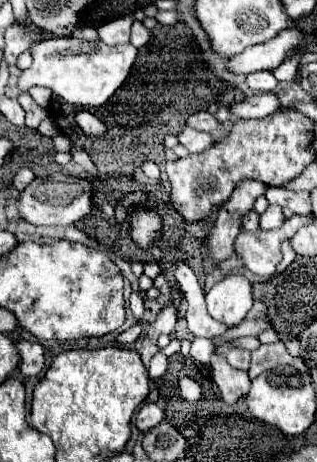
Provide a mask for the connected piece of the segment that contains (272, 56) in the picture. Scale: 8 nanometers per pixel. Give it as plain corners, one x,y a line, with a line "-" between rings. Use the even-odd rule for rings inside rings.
286,28
280,36
276,36
270,42
250,46
242,54
236,54
228,60
226,68
234,74
250,74
250,72
260,72
260,70
274,70
284,62
284,56
288,50
296,48
300,42
298,30

